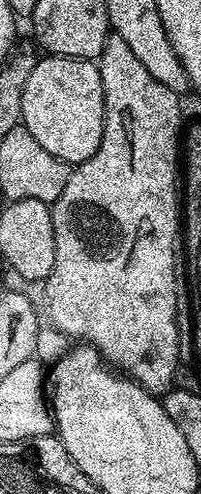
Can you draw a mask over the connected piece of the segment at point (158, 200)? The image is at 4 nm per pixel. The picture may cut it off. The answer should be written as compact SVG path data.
M109 33L106 44L98 59L104 93L104 131L102 140L85 162L77 162L71 167L66 188L62 196L51 203L52 223L54 224L54 268L50 276L42 283L44 306L48 309L48 318L64 334L76 338L77 343L94 347L104 357L109 366L129 377L151 394L160 396L173 385L172 377L176 374L176 361L182 358L182 352L176 349L176 335L182 330L172 330L172 234L182 234L182 194L178 189L178 139L182 134L180 126L181 95L175 94L166 84L154 80L146 67L134 56L134 51L126 45L122 36Z

